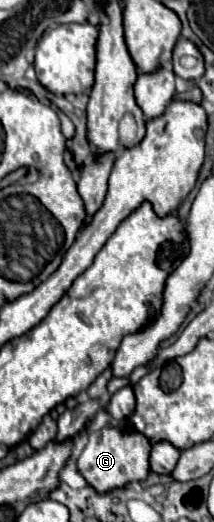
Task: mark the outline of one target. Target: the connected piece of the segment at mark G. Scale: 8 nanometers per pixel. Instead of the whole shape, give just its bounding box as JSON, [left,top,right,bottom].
[76,427,150,495]

